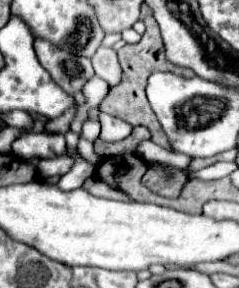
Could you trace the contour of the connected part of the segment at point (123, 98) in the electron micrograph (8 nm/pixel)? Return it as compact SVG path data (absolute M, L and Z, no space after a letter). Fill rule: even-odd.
M146 16L144 24L146 24L146 32L142 34L142 40L136 42L136 44L122 46L118 50L118 60L120 60L124 76L122 76L122 82L108 92L108 96L104 98L100 108L102 110L106 108L108 114L112 114L112 116L116 116L116 118L120 118L120 120L124 120L124 122L128 122L132 126L146 126L152 132L152 140L156 144L160 144L166 150L172 150L170 142L168 142L168 136L162 132L162 126L158 124L158 118L154 116L154 112L152 112L152 108L150 108L150 104L146 100L146 92L144 92L148 76L152 72L156 72L156 70L170 70L170 64L168 64L168 60L164 56L164 44L162 44L156 20L152 16Z

